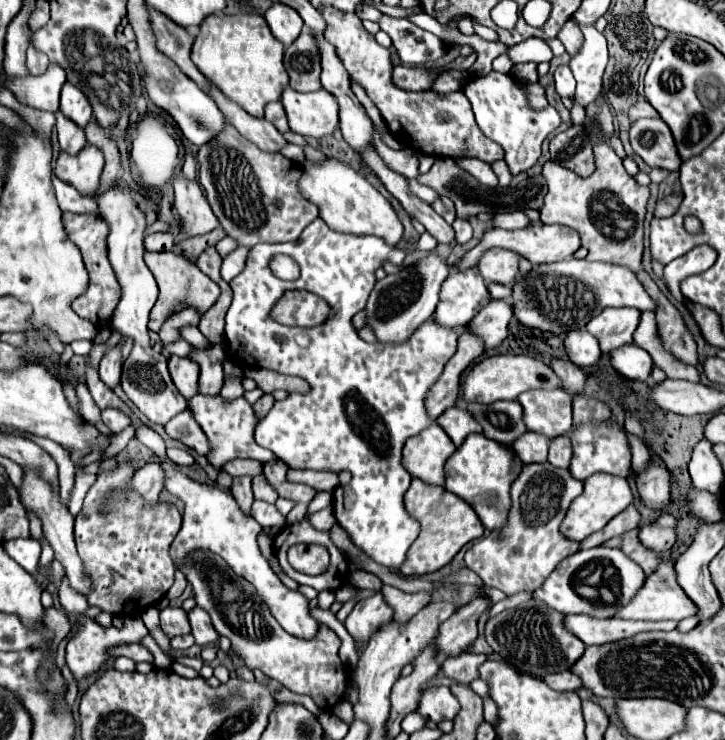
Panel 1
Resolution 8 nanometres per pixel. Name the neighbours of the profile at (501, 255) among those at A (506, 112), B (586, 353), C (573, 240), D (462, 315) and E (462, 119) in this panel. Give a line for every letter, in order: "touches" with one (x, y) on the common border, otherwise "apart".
A: apart
B: apart
C: touches (502, 248)
D: touches (481, 274)
E: apart

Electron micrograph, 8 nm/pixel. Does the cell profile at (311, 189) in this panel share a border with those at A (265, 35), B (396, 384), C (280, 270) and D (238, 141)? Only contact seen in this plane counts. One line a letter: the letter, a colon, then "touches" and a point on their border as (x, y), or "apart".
A: apart
B: touches (355, 234)
C: apart
D: touches (304, 195)

